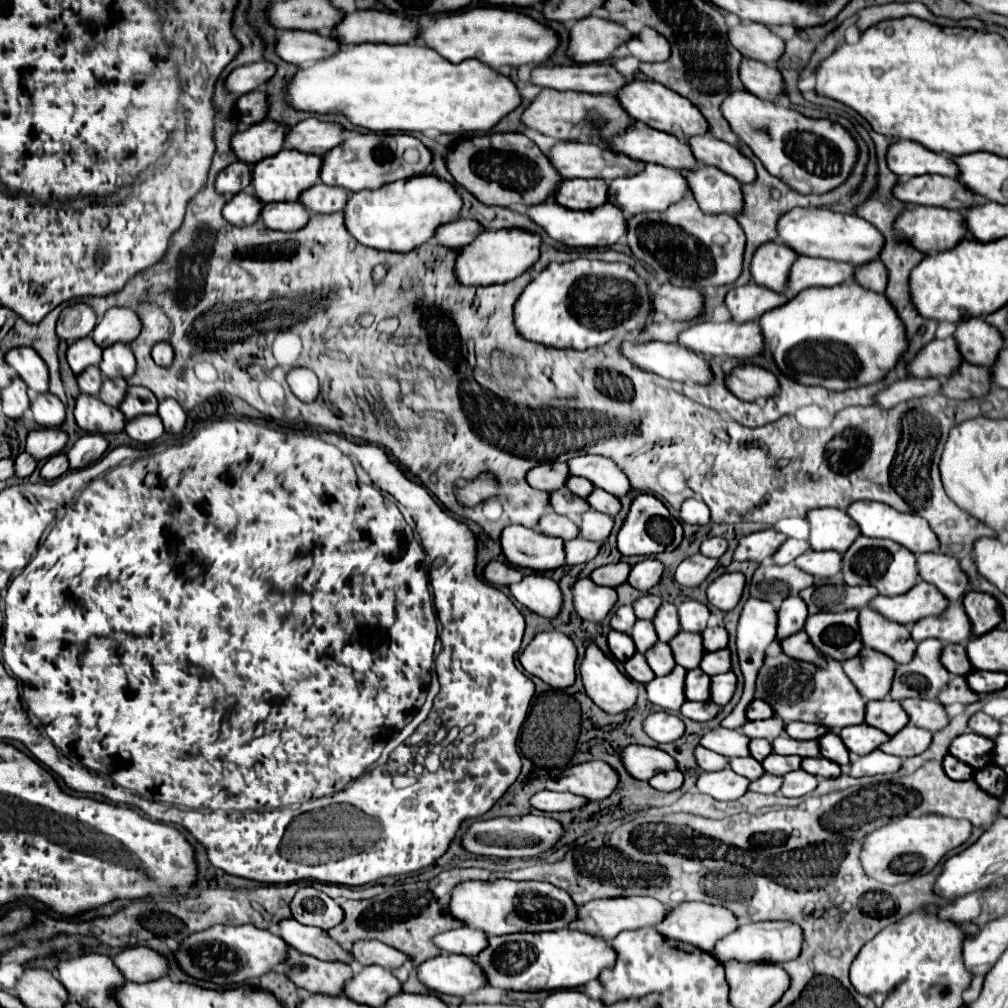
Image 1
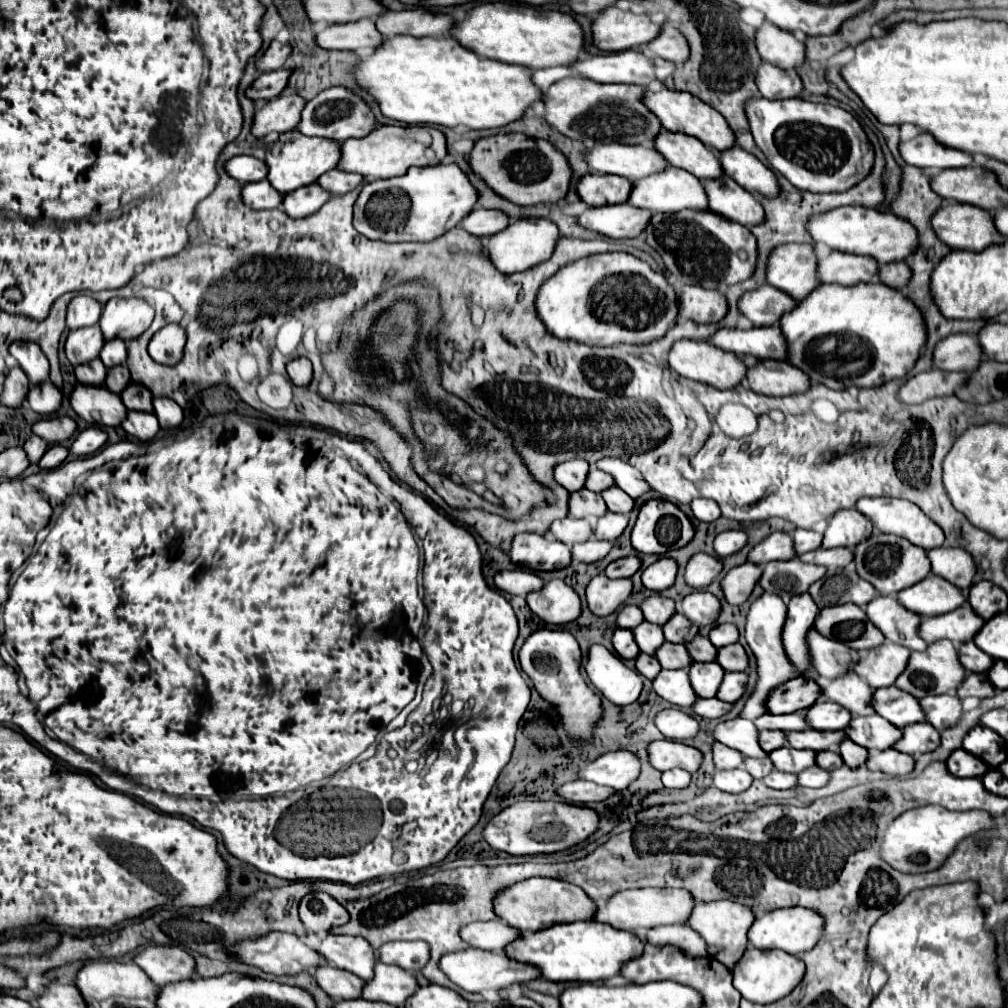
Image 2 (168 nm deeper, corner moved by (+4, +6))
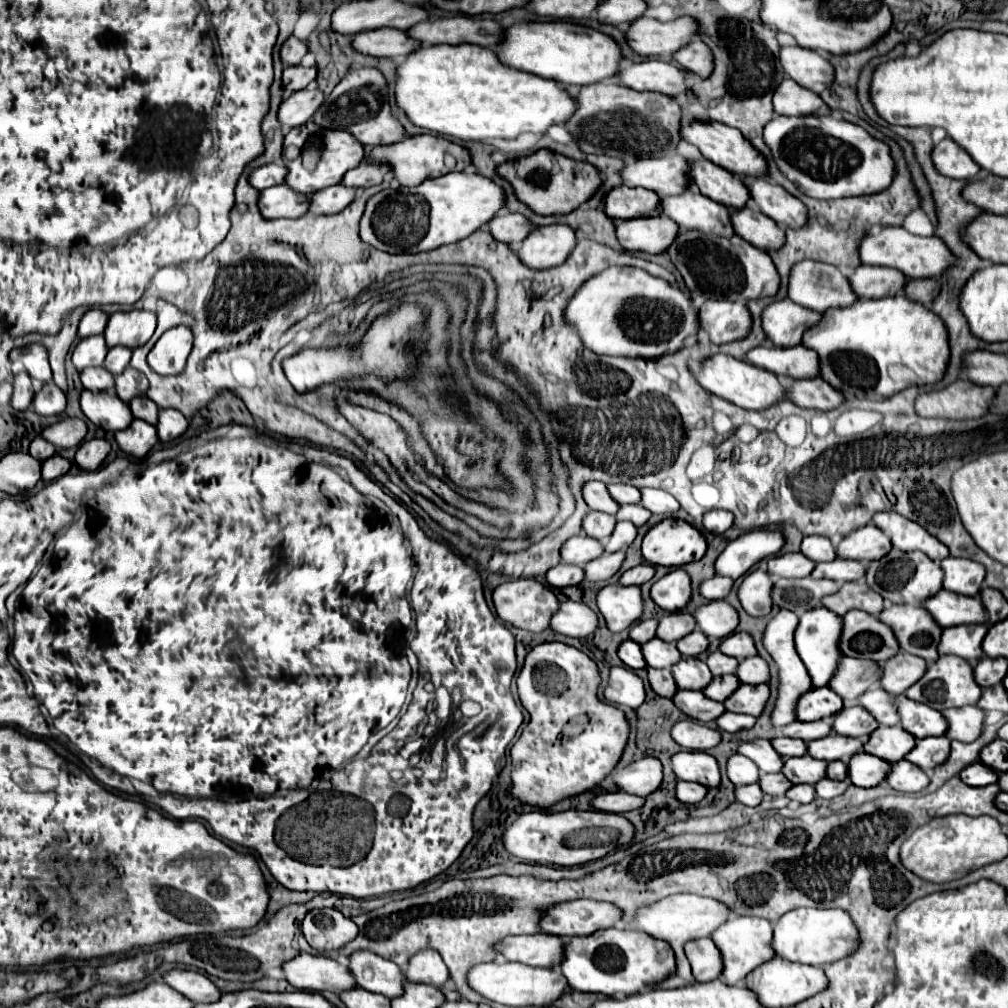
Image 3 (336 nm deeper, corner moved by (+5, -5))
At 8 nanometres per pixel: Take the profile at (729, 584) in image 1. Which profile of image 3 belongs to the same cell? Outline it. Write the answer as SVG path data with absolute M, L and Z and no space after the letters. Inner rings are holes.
M763 569L749 573L737 591L741 607L753 617L767 615L771 611L771 585L773 583Z

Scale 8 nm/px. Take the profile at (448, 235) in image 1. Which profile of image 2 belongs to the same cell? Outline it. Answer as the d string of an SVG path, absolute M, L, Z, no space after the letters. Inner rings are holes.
M476 208L460 222L460 226L466 232L482 238L482 236L492 236L492 234L498 234L500 230L504 230L508 226L508 220L510 218L502 210Z

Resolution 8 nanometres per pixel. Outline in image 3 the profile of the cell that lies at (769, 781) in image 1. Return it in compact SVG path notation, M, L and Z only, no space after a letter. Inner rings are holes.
M793 785L787 793L785 793L787 799L791 801L799 801L799 803L811 803L815 793L813 793L813 785Z

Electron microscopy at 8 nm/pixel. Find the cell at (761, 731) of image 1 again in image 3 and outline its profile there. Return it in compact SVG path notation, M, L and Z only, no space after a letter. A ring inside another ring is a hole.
M823 717L815 723L801 723L801 721L793 721L789 725L785 725L781 729L781 733L785 737L797 737L803 741L811 741L811 739L819 739L827 733L831 733L831 717Z

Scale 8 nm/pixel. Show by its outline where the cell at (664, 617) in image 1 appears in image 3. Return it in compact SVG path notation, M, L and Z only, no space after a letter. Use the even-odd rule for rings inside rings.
M699 629L691 631L687 637L681 637L675 643L675 647L679 649L679 653L685 655L685 657L695 657L695 655L703 653L707 649L707 645L709 645L709 641L707 641L707 637Z

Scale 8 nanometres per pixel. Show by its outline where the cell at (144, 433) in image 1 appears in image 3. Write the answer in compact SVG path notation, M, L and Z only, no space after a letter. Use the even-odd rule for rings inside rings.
M135 419L127 429L115 433L115 439L127 455L133 455L139 459L145 457L153 449L153 445L159 441L157 429L141 419Z

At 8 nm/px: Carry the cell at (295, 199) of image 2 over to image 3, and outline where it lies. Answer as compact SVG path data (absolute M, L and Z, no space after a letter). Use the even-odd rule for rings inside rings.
M335 185L331 189L321 189L319 193L311 193L309 199L309 211L311 215L333 215L343 211L353 201L355 189L343 189L341 185Z

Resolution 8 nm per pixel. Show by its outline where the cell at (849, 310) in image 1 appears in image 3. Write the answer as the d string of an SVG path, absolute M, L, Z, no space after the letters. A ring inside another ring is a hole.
M903 295L859 299L849 307L827 309L821 321L803 333L801 345L813 349L819 355L819 377L823 381L841 391L845 397L853 395L859 399L871 399L871 393L879 399L887 399L911 385L933 385L943 377L949 361L947 331L943 329L943 321L935 319L927 307L907 301Z

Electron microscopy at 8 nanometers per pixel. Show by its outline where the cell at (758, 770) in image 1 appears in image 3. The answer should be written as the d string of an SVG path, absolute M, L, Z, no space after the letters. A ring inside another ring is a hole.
M761 773L759 785L761 785L761 791L767 795L785 795L785 791L791 787L791 783L781 773L771 773L771 775Z

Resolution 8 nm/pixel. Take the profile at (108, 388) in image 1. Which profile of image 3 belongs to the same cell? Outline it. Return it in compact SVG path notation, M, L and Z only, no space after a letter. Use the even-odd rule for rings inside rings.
M127 367L121 375L115 377L115 393L125 403L129 403L137 395L143 395L147 391L147 385L147 377L143 377L143 373L131 367Z

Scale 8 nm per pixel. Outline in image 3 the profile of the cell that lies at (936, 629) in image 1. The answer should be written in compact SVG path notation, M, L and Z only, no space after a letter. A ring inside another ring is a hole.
M969 623L969 625L947 627L941 633L937 651L939 651L939 655L951 653L951 655L963 657L965 661L973 663L983 655L981 641L983 641L987 629L989 627L985 623Z

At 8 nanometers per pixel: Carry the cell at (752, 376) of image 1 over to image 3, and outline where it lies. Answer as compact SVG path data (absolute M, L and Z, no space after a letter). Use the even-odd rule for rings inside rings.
M819 377L815 379L795 379L787 387L787 399L799 407L813 407L813 409L835 409L841 405L843 395L823 383Z

